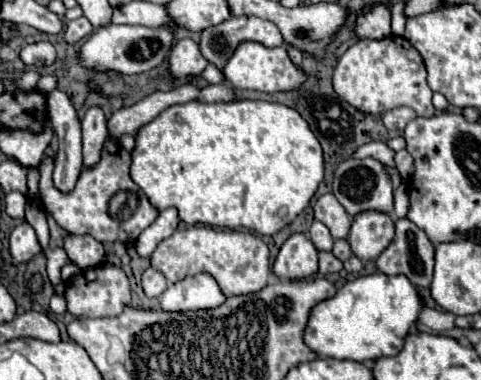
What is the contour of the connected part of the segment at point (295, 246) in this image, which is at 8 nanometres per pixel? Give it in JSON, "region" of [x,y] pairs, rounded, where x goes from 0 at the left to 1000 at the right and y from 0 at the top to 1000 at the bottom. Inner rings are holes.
{"region":[[[634,616],[601,621],[568,695],[576,732],[642,732],[659,716],[659,653]]]}

